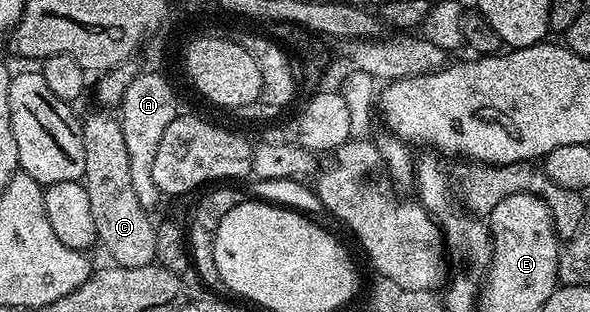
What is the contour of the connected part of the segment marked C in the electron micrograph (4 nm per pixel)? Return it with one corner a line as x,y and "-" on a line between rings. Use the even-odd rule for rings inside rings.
104,109
84,115
81,135
83,136
83,160
87,197
91,199
91,217
95,219
95,232
100,249
110,254
112,261
127,268
143,268
156,263
155,232
150,211
139,204
135,188
131,185
131,164
127,164
127,144
123,140
123,128
116,117

